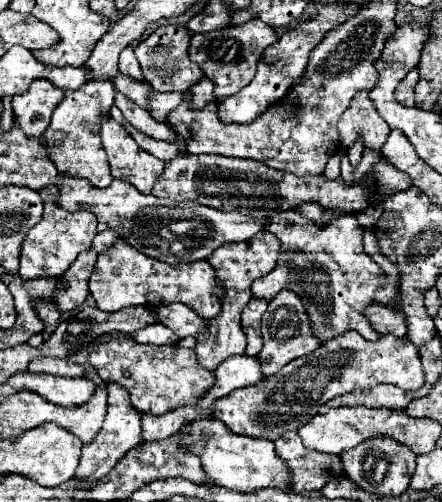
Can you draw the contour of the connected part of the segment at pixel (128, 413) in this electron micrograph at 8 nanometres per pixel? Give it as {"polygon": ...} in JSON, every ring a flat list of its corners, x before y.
{"polygon":[[108,383,108,413,106,413,104,425,98,431,98,435,94,437,94,441,90,445,84,445,78,473,74,473,74,477,78,477,78,479,104,477,106,473,110,473,110,469,114,467,118,457,122,457,122,453,130,451,138,443,142,443,142,411,132,407,128,389,124,389,122,385,116,385,116,383]]}

